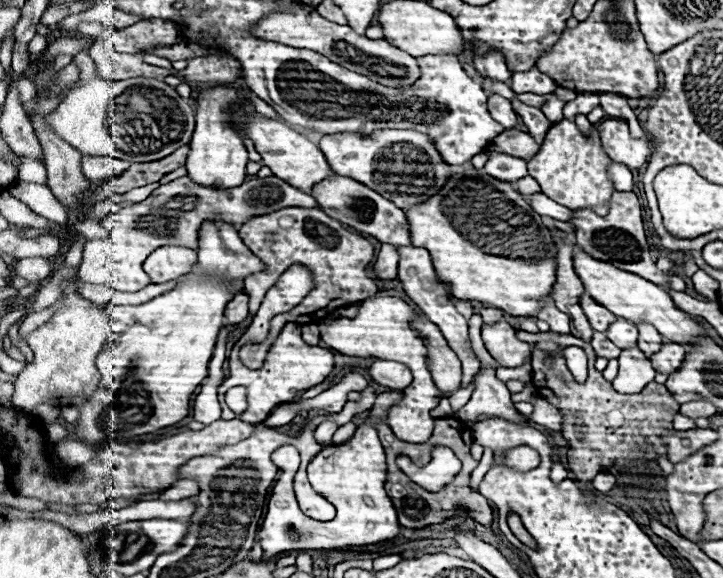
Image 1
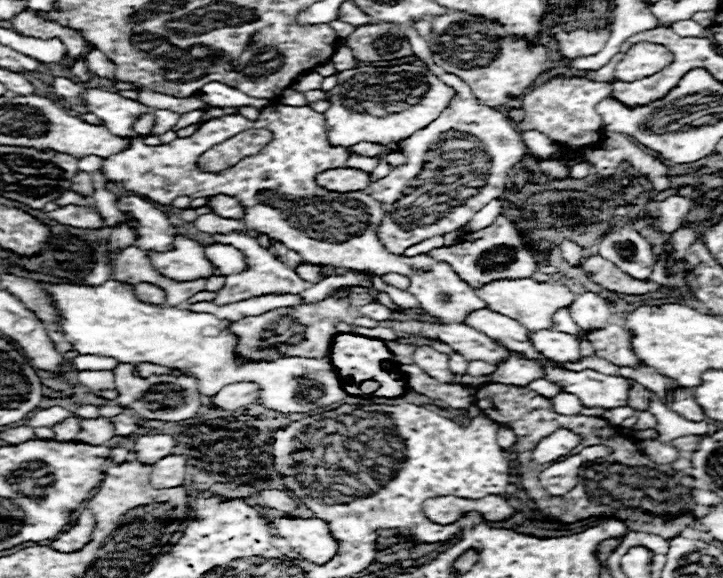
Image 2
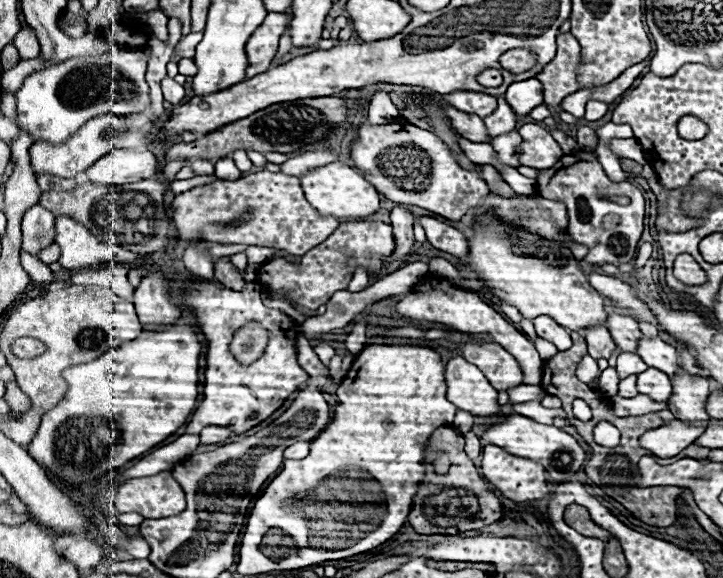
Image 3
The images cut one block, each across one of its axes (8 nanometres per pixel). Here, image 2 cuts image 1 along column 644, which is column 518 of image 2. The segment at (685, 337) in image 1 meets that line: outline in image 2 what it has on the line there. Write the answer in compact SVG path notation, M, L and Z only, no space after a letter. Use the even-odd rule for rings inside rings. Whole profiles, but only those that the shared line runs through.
M520 278L520 280L496 280L492 284L486 284L484 288L476 290L476 294L492 308L492 312L500 312L504 316L512 316L512 320L524 324L528 332L548 330L552 328L552 318L556 310L570 308L574 294L560 284L552 282L534 282L532 278Z

